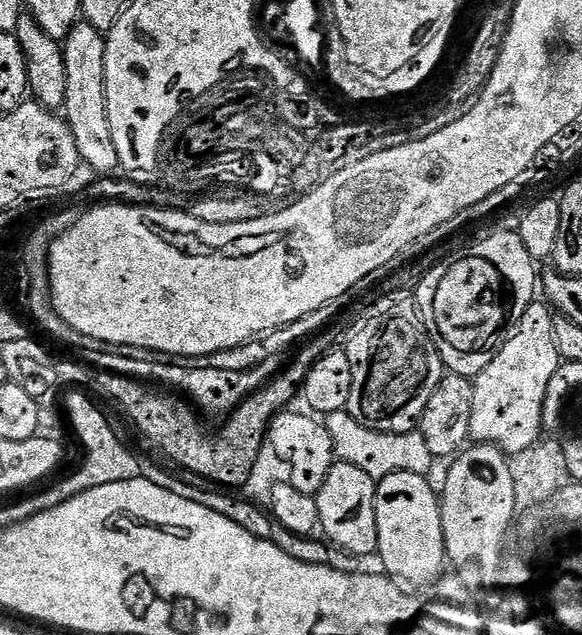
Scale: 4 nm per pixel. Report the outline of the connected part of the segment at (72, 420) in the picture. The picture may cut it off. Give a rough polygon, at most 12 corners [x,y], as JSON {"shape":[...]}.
{"shape":[[81,390],[65,398],[85,453],[77,490],[140,478],[139,457]]}

